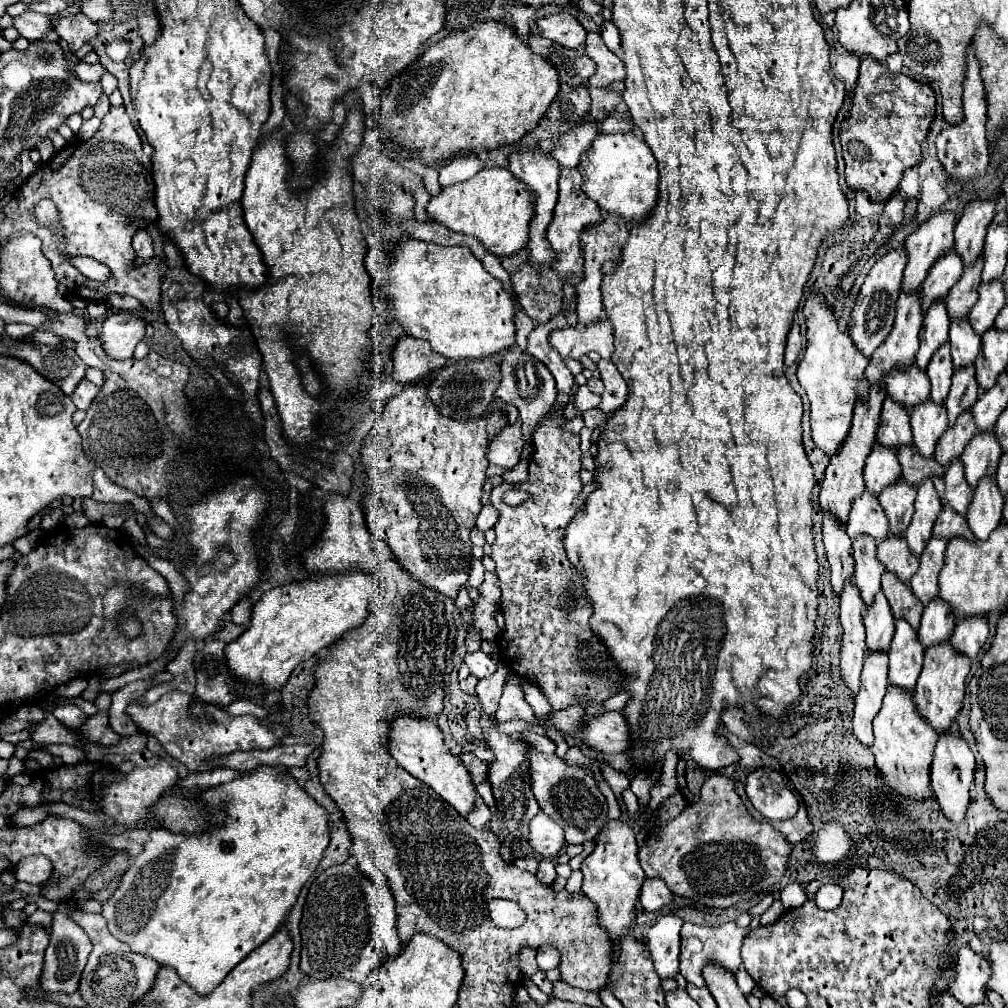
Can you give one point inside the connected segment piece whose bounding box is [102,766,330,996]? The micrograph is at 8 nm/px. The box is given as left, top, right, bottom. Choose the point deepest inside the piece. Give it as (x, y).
(199, 904)

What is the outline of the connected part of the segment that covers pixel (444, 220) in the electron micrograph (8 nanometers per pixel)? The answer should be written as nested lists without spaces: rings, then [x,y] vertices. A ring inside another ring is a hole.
[[[484,168],[466,182],[442,188],[438,196],[430,198],[426,212],[432,222],[478,238],[480,244],[498,258],[516,254],[522,246],[526,246],[528,222],[534,216],[530,192],[512,176],[510,170],[504,168]]]

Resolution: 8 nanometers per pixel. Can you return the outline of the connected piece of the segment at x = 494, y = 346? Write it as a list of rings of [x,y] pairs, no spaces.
[[[370,232],[364,236],[368,249],[366,253],[366,271],[370,272],[370,277],[378,282],[378,288],[380,288],[380,302],[375,302],[376,314],[379,317],[384,318],[388,324],[396,324],[404,330],[406,336],[412,336],[412,338],[420,338],[420,340],[428,340],[432,350],[446,356],[446,358],[452,358],[452,360],[462,360],[462,358],[488,358],[500,350],[508,350],[512,344],[514,344],[514,334],[516,334],[516,326],[514,326],[514,304],[512,304],[512,294],[508,294],[502,284],[490,276],[484,266],[480,264],[480,260],[470,252],[470,248],[466,246],[438,246],[438,244],[430,244],[430,242],[424,242],[424,240],[414,240],[414,238],[404,238],[400,242],[396,242],[390,250],[386,250],[386,246],[382,244],[382,241],[378,238],[377,232]]]

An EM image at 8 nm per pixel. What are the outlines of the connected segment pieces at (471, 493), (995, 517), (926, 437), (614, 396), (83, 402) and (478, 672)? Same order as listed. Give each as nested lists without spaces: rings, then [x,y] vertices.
[[[410,384],[386,404],[384,414],[376,420],[361,447],[359,461],[368,466],[370,480],[370,496],[366,498],[367,528],[392,548],[406,572],[410,572],[420,584],[444,596],[456,598],[458,588],[468,580],[472,568],[470,530],[482,508],[482,486],[490,464],[486,460],[486,448],[494,434],[502,432],[506,426],[508,422],[502,412],[470,422],[444,418],[434,404],[428,402],[426,386]]]
[[[982,478],[974,490],[966,516],[966,522],[978,540],[988,540],[992,530],[1002,524],[1002,504],[1004,496],[1000,494],[996,482],[992,478]]]
[[[932,400],[918,404],[910,412],[910,426],[914,436],[914,446],[918,448],[920,456],[932,458],[940,436],[948,428],[944,404],[934,404]]]
[[[600,360],[598,370],[600,370],[600,378],[604,382],[600,408],[604,410],[606,416],[612,416],[614,412],[618,412],[618,408],[622,408],[622,402],[626,402],[628,388],[626,388],[624,378],[620,376],[620,372],[614,368],[614,364],[610,360]]]
[[[84,378],[84,380],[78,384],[78,388],[74,390],[72,402],[76,404],[78,410],[88,410],[90,404],[92,404],[92,400],[94,400],[94,396],[98,394],[98,390],[100,390],[100,388],[98,388],[96,384],[92,384],[88,378]]]
[[[482,650],[476,652],[468,652],[464,656],[466,666],[470,668],[470,674],[476,678],[486,678],[490,674],[496,672],[496,660],[492,660],[488,654],[484,654]]]

